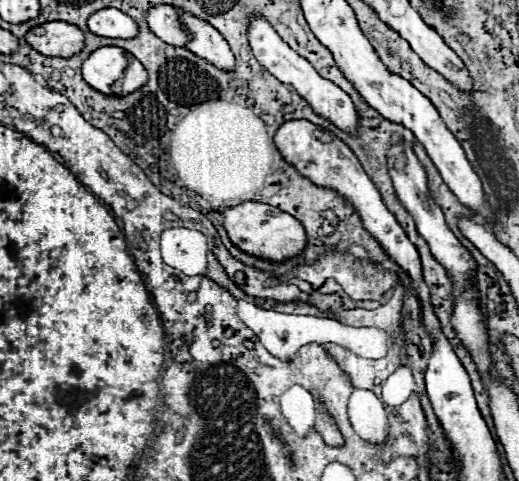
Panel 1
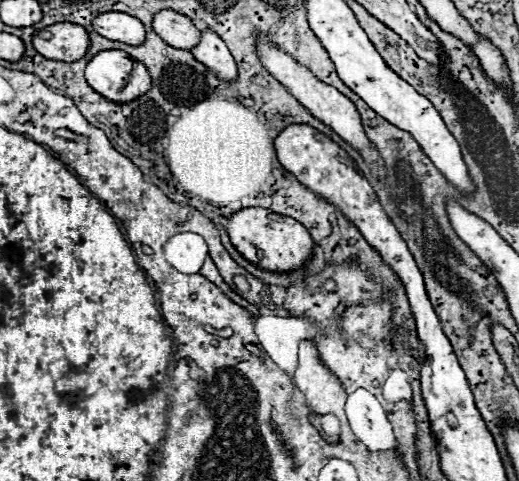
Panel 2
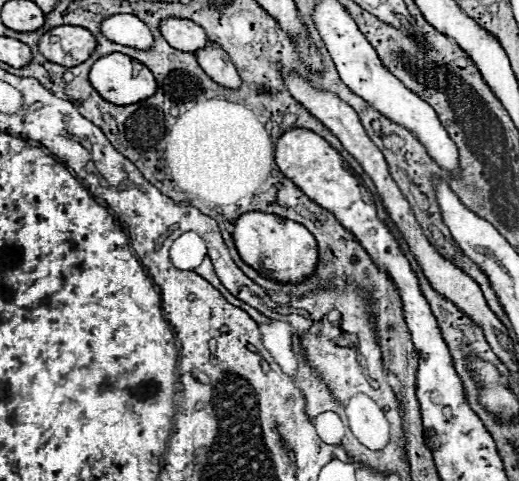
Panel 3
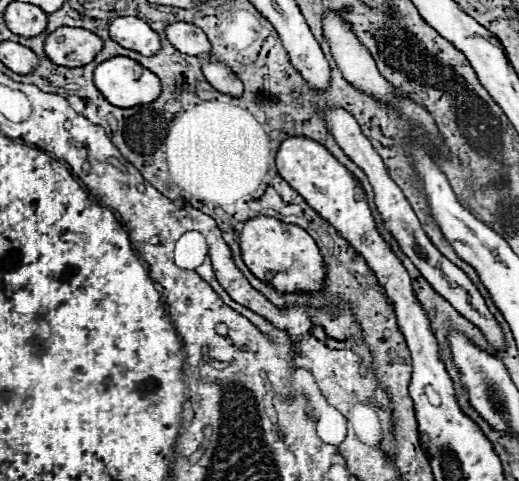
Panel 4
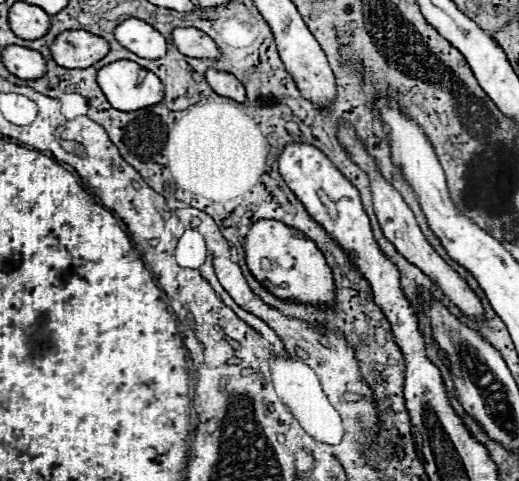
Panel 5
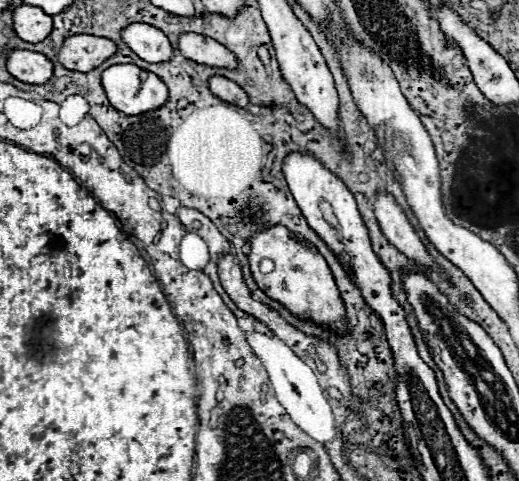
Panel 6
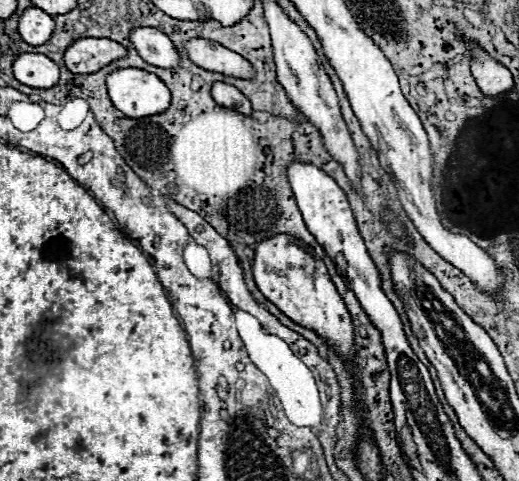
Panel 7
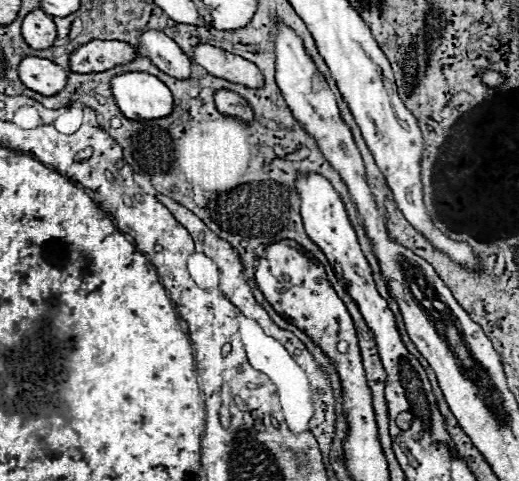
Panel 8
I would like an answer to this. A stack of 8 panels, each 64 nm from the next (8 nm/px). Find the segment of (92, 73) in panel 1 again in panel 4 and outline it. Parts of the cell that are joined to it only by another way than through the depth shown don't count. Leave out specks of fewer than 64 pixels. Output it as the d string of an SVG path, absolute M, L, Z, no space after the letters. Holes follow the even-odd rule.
M112 56L100 62L94 68L94 84L118 108L148 104L160 96L160 80L156 74L126 56Z

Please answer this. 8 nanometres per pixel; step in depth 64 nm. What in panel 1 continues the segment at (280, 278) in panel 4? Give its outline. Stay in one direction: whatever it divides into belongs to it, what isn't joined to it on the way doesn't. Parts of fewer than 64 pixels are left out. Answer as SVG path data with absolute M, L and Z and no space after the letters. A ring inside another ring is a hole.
M242 202L234 208L226 208L222 212L222 218L224 218L224 228L230 240L234 242L234 246L238 246L240 250L252 256L272 260L272 262L282 262L300 254L302 248L306 246L306 232L302 224L294 216L280 212L270 204Z

